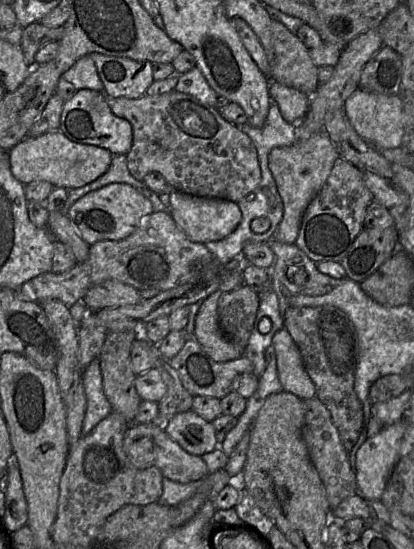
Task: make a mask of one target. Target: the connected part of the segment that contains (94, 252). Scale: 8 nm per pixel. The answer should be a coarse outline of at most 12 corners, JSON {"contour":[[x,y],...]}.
{"contour":[[168,211],[128,237],[99,241],[64,273],[16,291],[22,300],[82,302],[117,280],[143,291],[219,276],[223,266]]}

